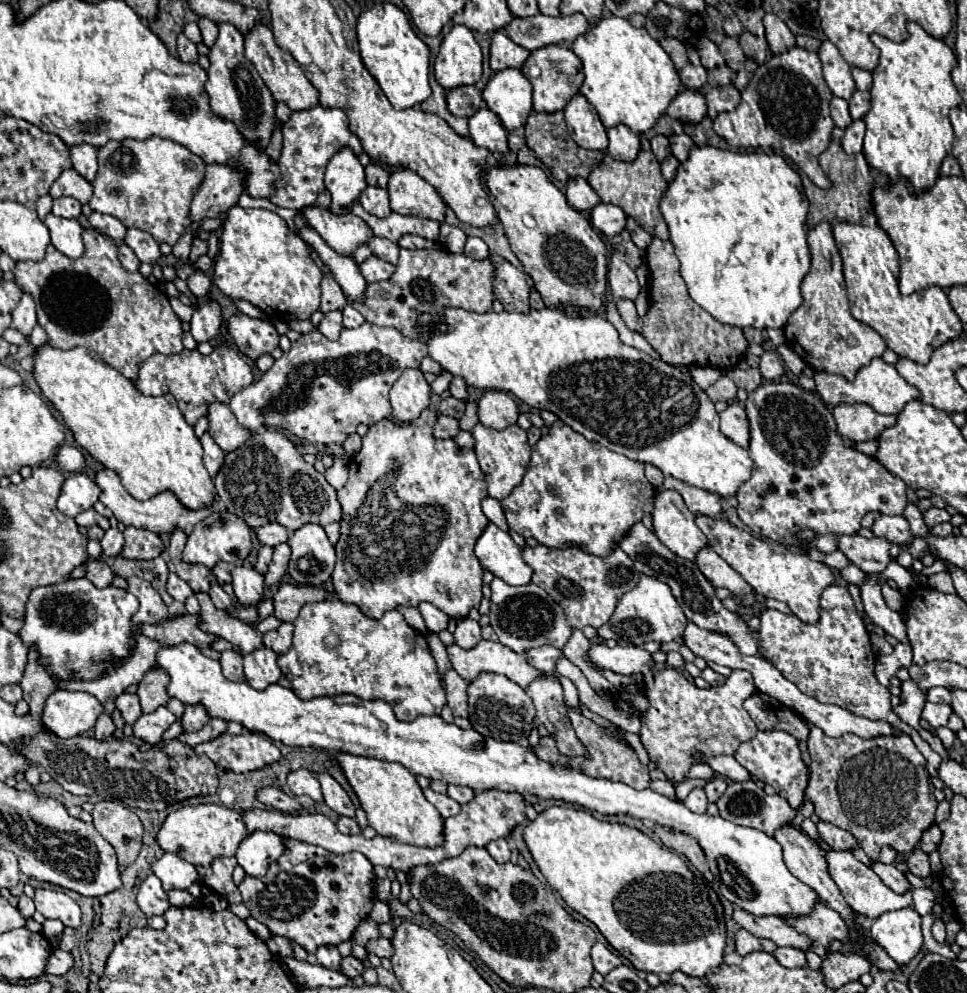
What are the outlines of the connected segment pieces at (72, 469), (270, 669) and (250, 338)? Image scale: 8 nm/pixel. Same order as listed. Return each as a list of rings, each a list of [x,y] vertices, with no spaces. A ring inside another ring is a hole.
[[[62,445],[56,451],[54,461],[58,463],[60,471],[66,471],[66,473],[76,473],[76,471],[82,471],[86,467],[86,459],[84,459],[82,451],[74,445]]]
[[[256,649],[254,653],[244,657],[244,675],[246,675],[246,683],[254,689],[266,689],[268,685],[276,683],[282,677],[282,671],[276,663],[278,655],[268,649]]]
[[[234,315],[228,323],[228,331],[238,345],[238,349],[250,357],[258,359],[264,353],[272,353],[272,349],[278,347],[278,331],[270,321],[264,319],[252,319],[248,315]]]

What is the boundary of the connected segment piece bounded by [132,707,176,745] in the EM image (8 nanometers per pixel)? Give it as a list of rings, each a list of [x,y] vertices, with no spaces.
[[[158,707],[154,713],[140,715],[140,719],[134,723],[134,735],[150,745],[156,745],[162,739],[162,733],[176,721],[176,717],[166,709]]]

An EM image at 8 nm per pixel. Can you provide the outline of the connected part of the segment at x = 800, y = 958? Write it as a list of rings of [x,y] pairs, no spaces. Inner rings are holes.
[[[776,947],[776,951],[772,955],[782,967],[804,967],[804,963],[806,963],[804,953],[794,947]]]

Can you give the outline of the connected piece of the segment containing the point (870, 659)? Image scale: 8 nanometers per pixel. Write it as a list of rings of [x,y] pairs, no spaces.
[[[830,585],[822,593],[820,601],[820,621],[808,625],[800,621],[796,615],[784,615],[780,611],[764,611],[760,621],[758,635],[758,651],[764,659],[768,659],[788,681],[794,681],[802,693],[814,697],[822,703],[840,705],[868,719],[886,719],[894,727],[906,731],[918,751],[928,761],[928,773],[937,789],[944,789],[944,783],[936,777],[938,765],[942,757],[932,751],[932,747],[918,735],[916,729],[900,721],[890,705],[890,691],[882,687],[874,675],[876,653],[870,643],[870,635],[854,607],[854,599],[846,587]]]

